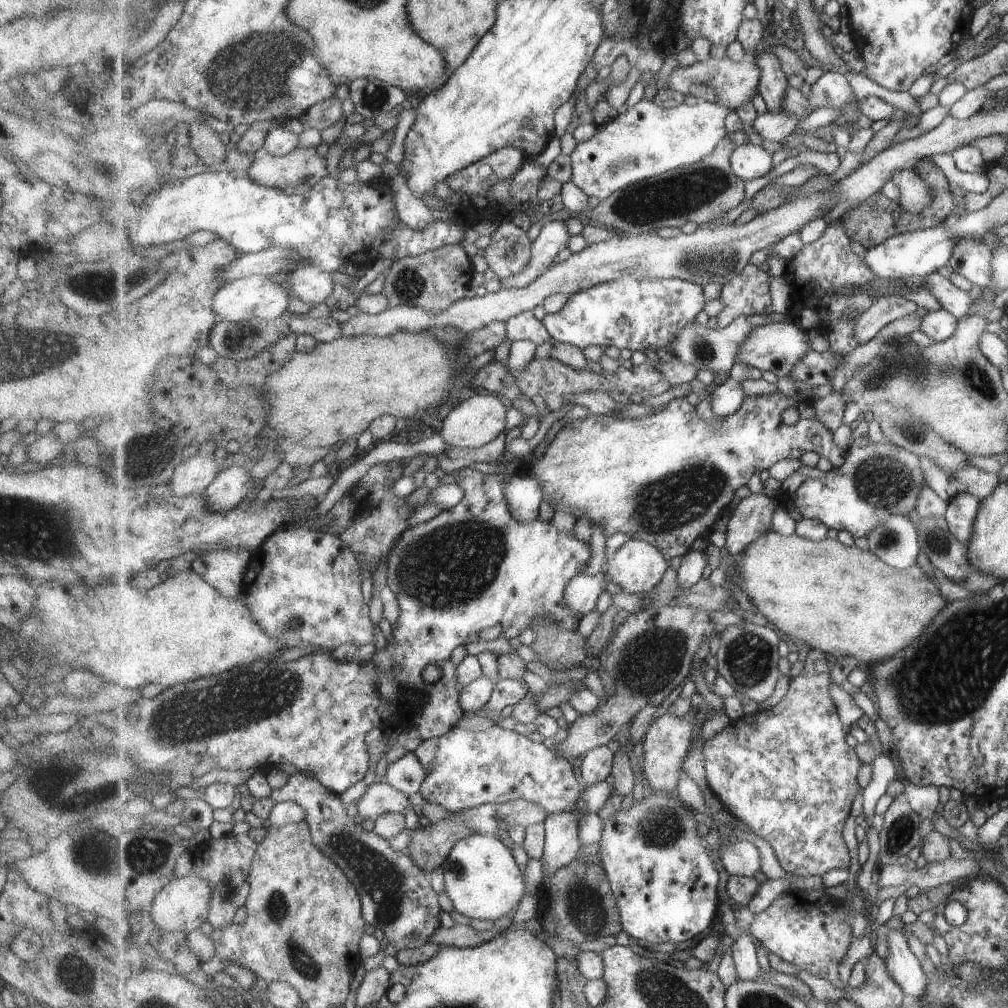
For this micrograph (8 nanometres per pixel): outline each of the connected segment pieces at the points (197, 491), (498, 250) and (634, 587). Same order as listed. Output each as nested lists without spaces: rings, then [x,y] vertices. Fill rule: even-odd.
[[[198,454],[180,463],[175,470],[174,480],[170,482],[174,494],[179,497],[202,495],[222,472],[220,466],[224,465],[218,465],[214,454],[208,457]]]
[[[508,222],[501,224],[492,239],[485,248],[484,256],[501,281],[526,270],[533,253],[534,242],[528,231]]]
[[[631,538],[607,560],[603,569],[624,592],[650,595],[670,567],[670,561],[656,546]]]

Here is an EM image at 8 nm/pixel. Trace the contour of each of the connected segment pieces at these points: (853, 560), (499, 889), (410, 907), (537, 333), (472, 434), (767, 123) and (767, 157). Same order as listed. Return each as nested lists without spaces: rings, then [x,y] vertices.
[[[772,530],[759,536],[745,550],[741,561],[738,563],[735,558],[732,565],[743,580],[741,588],[757,607],[759,620],[828,656],[838,659],[855,656],[870,666],[894,656],[904,646],[912,644],[912,640],[918,640],[946,606],[940,584],[936,584],[935,578],[930,578],[924,568],[918,565],[906,570],[894,568],[874,551],[845,546],[838,539],[818,542],[798,533],[788,536]]]
[[[473,834],[454,847],[445,864],[446,891],[457,912],[482,920],[498,920],[520,906],[526,894],[526,878],[512,849],[500,837]]]
[[[302,772],[288,778],[288,782],[279,789],[272,791],[271,797],[277,803],[296,801],[304,805],[309,812],[307,820],[313,828],[313,835],[319,847],[322,847],[348,874],[358,887],[363,897],[363,908],[366,920],[378,928],[378,936],[384,942],[393,943],[399,950],[426,946],[439,931],[440,896],[432,888],[432,875],[426,872],[406,850],[396,851],[390,846],[390,839],[378,833],[366,832],[361,826],[361,817],[354,811],[354,804],[342,802],[342,796],[330,790],[323,782],[310,779]]]
[[[526,311],[518,316],[512,317],[508,322],[509,340],[531,340],[540,345],[548,342],[551,332],[546,328],[543,320],[540,320],[534,311]]]
[[[494,393],[471,394],[457,407],[444,415],[438,424],[438,430],[448,445],[480,448],[494,442],[504,430],[508,430],[508,410],[510,403]]]
[[[792,111],[766,112],[754,122],[754,130],[764,139],[784,142],[790,134],[798,130],[801,118]]]
[[[746,142],[733,154],[733,169],[745,181],[762,178],[774,170],[774,156],[763,145]]]

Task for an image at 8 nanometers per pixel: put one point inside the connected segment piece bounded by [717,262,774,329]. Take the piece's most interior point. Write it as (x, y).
(749, 293)

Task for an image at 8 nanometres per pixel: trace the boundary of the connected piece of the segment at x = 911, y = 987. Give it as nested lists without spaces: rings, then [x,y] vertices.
[[[893,919],[889,922],[891,931],[888,936],[890,956],[888,970],[894,980],[906,991],[909,1000],[920,1000],[927,993],[931,978],[924,970],[922,960],[912,952],[908,938],[902,934],[902,929]]]

